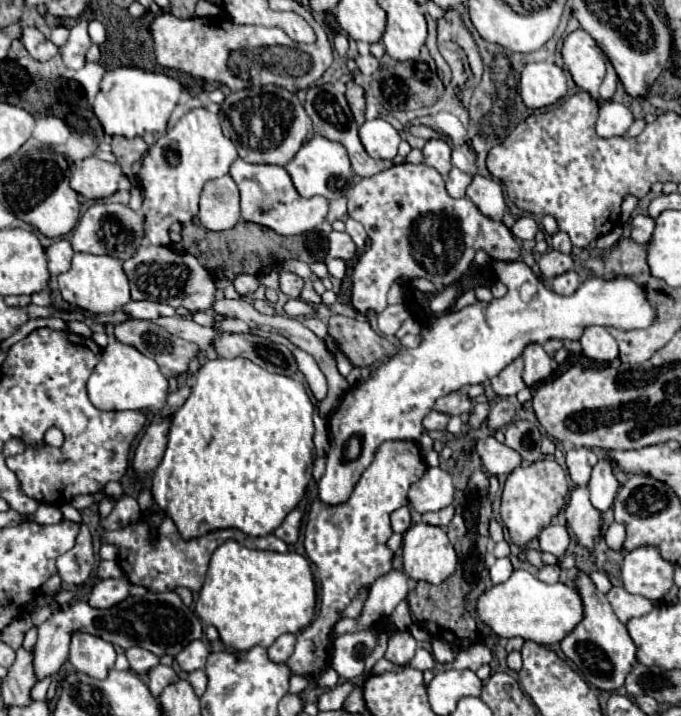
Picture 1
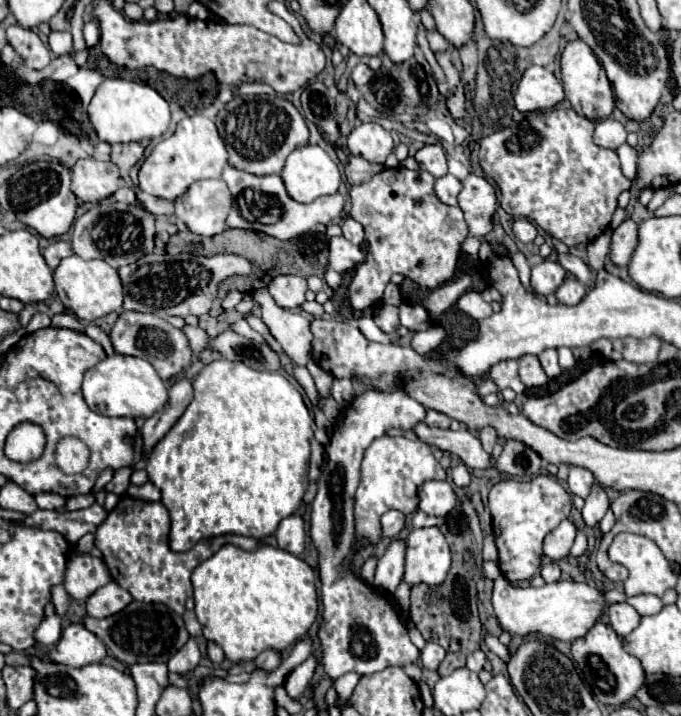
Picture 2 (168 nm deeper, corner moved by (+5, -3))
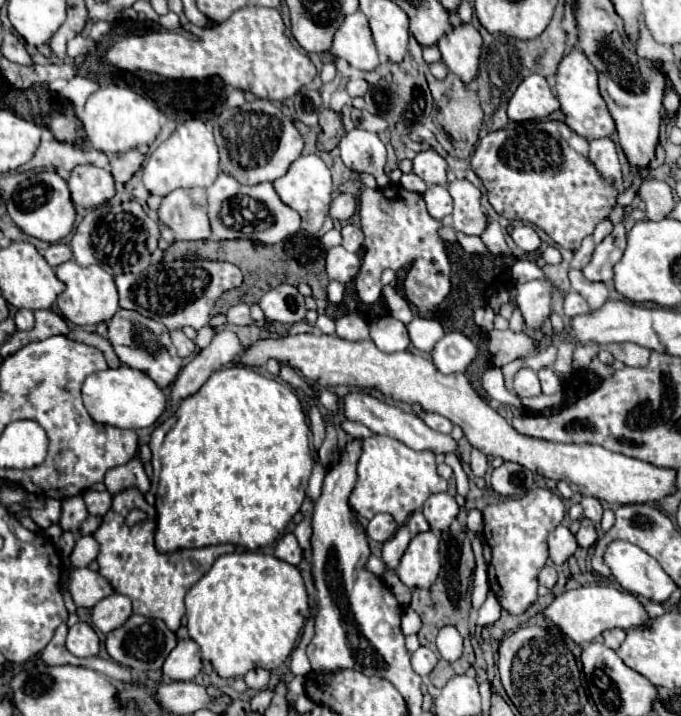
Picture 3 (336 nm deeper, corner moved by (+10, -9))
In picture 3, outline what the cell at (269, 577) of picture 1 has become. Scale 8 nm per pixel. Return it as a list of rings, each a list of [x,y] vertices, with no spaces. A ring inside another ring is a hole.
[[[262,552],[222,554],[186,594],[190,638],[222,678],[244,676],[248,664],[266,670],[282,666],[290,658],[308,616],[308,592],[300,570]]]

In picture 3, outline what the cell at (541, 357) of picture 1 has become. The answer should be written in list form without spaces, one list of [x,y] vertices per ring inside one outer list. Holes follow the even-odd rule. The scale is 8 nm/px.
[[[522,368],[514,376],[514,390],[518,396],[538,396],[540,380],[532,368]]]

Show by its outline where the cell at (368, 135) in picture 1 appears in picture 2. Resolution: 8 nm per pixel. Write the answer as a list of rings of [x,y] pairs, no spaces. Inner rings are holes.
[[[377,122],[359,124],[347,136],[347,150],[353,156],[361,156],[373,164],[385,164],[387,156],[393,152],[393,138]]]

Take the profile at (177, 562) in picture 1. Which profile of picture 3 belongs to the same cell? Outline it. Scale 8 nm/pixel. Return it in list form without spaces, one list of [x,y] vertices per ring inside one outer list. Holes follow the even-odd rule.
[[[136,488],[118,492],[114,496],[112,508],[104,514],[104,520],[100,528],[92,534],[98,544],[98,564],[100,564],[100,574],[112,584],[112,588],[132,600],[132,608],[136,614],[148,616],[148,618],[160,618],[166,622],[166,626],[176,632],[180,626],[180,620],[184,616],[184,596],[186,592],[196,584],[200,576],[204,576],[212,562],[220,554],[234,552],[234,544],[216,544],[216,546],[206,546],[206,548],[194,548],[194,550],[178,550],[172,554],[158,554],[154,548],[154,530],[156,530],[156,508],[146,504],[142,492]],[[132,508],[140,508],[148,514],[144,522],[138,522],[134,526],[126,526],[126,514]],[[194,562],[194,572],[186,572],[184,564]]]

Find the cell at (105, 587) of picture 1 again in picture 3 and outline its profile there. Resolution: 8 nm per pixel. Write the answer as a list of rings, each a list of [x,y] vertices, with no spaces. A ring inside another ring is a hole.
[[[110,594],[106,598],[102,598],[92,610],[92,622],[94,626],[108,634],[112,630],[116,630],[116,626],[122,626],[128,616],[132,614],[132,604],[130,604],[130,598],[124,596],[124,594]]]

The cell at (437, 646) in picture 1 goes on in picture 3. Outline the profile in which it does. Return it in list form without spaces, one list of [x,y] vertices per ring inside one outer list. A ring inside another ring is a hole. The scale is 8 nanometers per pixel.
[[[420,646],[420,648],[412,654],[412,668],[414,668],[414,672],[420,674],[422,678],[428,676],[428,674],[434,670],[436,662],[438,662],[436,654],[434,654],[430,648],[426,648],[426,646]]]

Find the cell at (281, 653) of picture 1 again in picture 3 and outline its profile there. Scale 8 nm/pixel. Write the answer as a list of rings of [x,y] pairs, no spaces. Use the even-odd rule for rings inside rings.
[[[254,668],[254,670],[246,672],[244,680],[246,680],[246,686],[248,686],[250,690],[262,690],[262,688],[266,688],[266,686],[268,686],[270,672],[268,672],[268,670],[264,670],[264,668]]]

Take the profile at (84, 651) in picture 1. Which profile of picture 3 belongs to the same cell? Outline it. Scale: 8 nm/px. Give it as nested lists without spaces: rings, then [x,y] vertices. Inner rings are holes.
[[[78,622],[68,630],[66,648],[70,654],[78,658],[90,658],[90,656],[98,656],[100,640],[86,622]]]

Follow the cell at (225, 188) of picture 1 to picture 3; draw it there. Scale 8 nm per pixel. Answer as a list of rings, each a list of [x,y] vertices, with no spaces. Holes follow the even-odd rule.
[[[178,188],[164,196],[158,216],[180,240],[206,240],[212,236],[206,206],[204,188]]]

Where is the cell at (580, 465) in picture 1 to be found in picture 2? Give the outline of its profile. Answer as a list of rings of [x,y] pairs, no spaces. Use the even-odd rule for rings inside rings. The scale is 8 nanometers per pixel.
[[[571,466],[571,468],[569,468],[567,486],[569,486],[569,490],[571,490],[575,496],[587,498],[593,484],[595,484],[595,478],[593,478],[593,474],[591,474],[589,470],[577,468],[577,466]]]

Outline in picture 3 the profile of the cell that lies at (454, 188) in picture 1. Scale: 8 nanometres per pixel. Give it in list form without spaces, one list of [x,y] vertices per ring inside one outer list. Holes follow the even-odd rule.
[[[430,186],[422,196],[428,206],[430,216],[442,220],[452,214],[452,198],[450,198],[446,186]]]

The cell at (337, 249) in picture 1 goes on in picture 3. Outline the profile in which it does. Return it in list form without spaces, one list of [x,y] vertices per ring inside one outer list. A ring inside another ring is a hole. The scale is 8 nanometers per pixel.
[[[334,246],[328,250],[326,256],[326,272],[330,280],[338,280],[342,284],[350,282],[352,278],[356,278],[358,270],[360,270],[360,258],[348,250],[344,250],[342,246]]]

